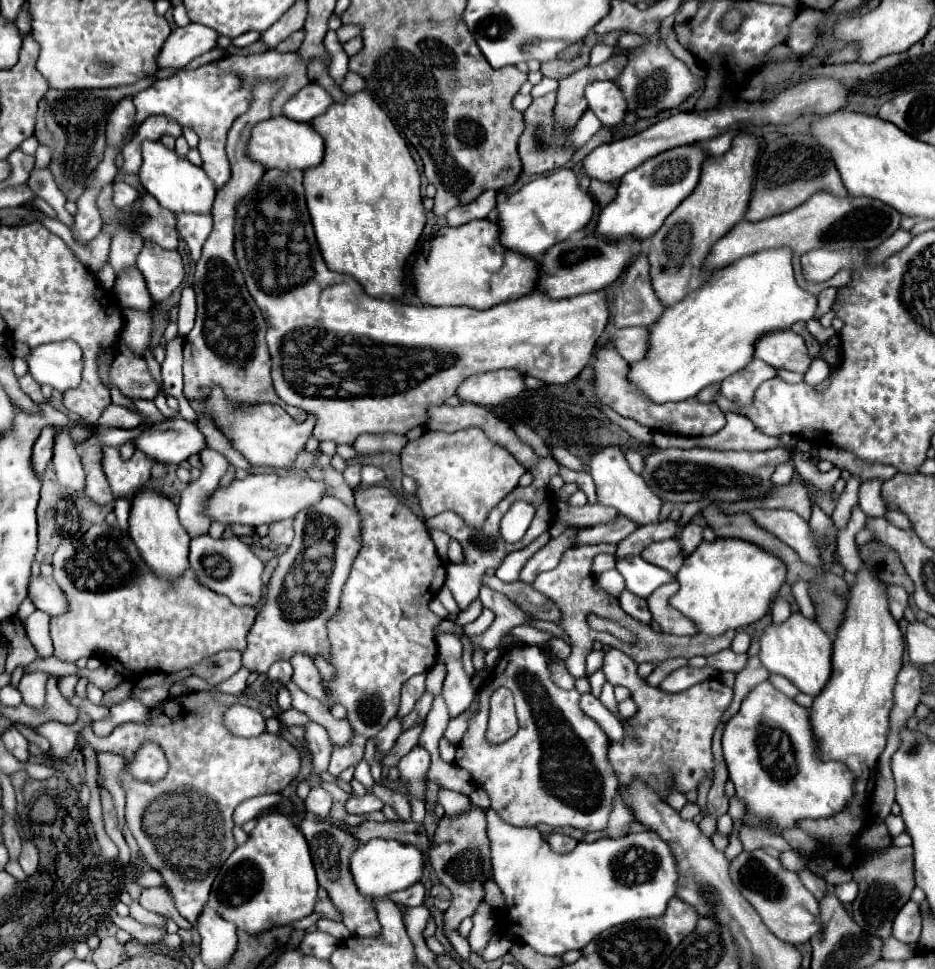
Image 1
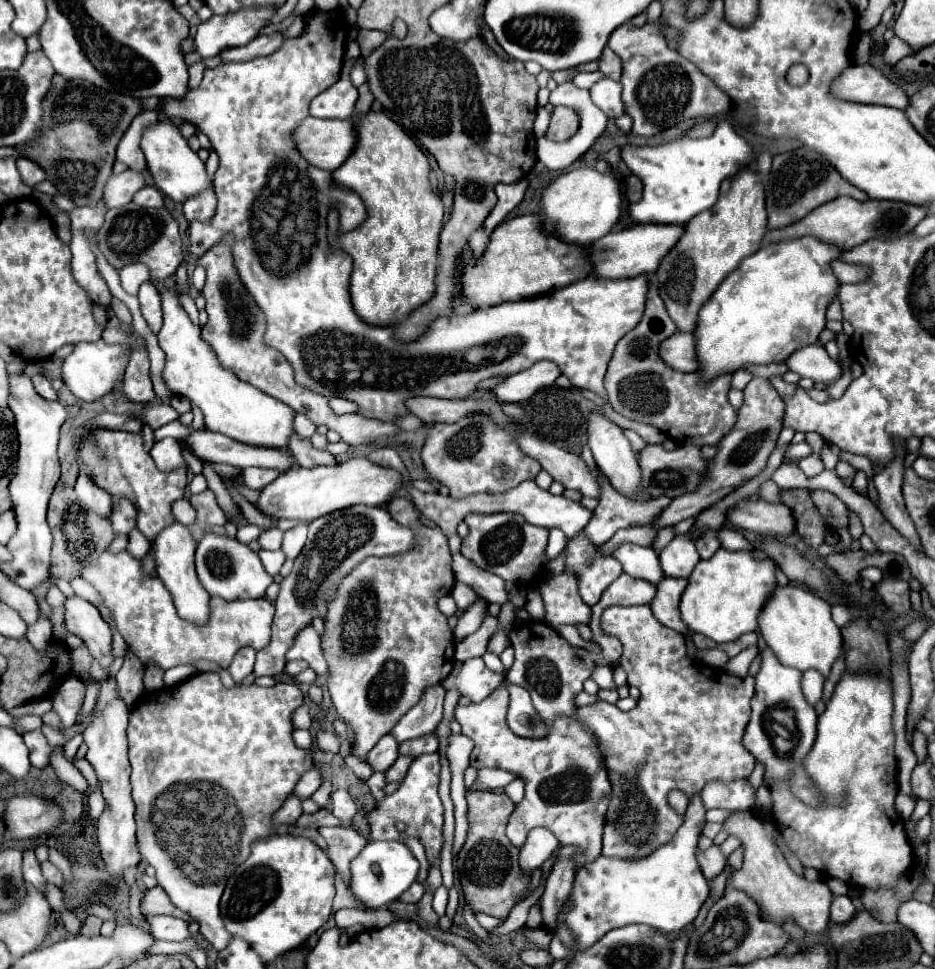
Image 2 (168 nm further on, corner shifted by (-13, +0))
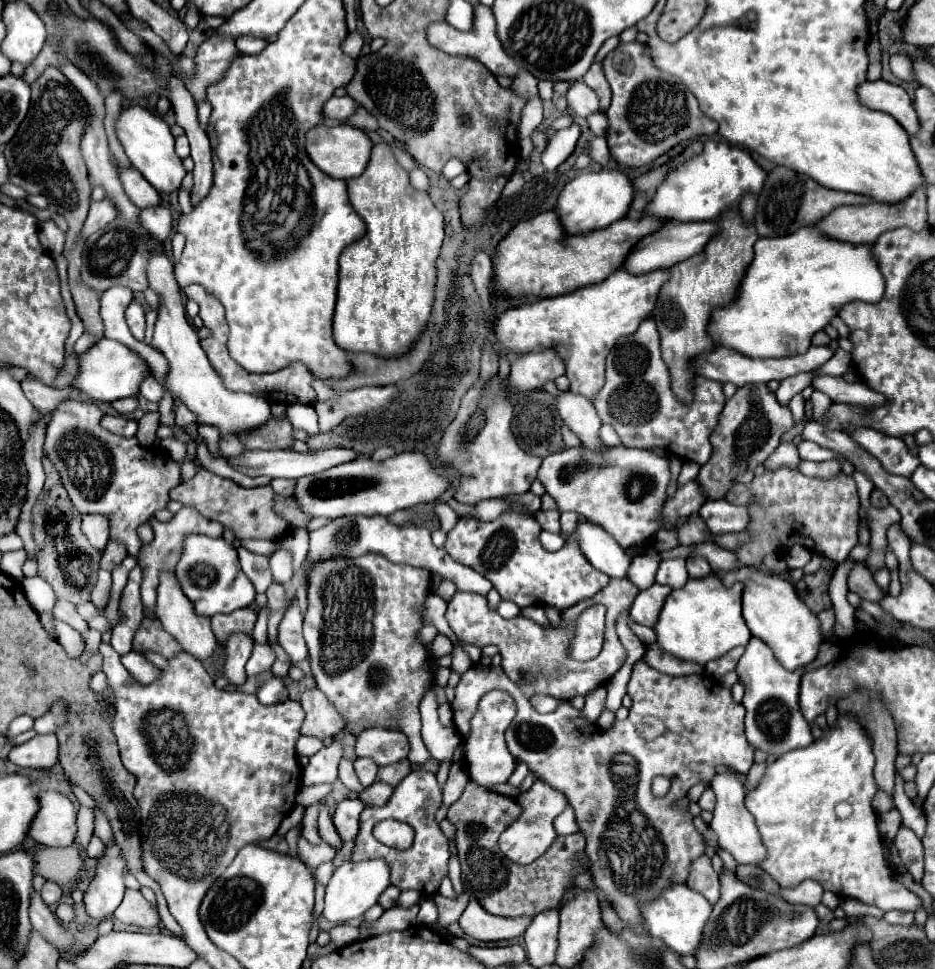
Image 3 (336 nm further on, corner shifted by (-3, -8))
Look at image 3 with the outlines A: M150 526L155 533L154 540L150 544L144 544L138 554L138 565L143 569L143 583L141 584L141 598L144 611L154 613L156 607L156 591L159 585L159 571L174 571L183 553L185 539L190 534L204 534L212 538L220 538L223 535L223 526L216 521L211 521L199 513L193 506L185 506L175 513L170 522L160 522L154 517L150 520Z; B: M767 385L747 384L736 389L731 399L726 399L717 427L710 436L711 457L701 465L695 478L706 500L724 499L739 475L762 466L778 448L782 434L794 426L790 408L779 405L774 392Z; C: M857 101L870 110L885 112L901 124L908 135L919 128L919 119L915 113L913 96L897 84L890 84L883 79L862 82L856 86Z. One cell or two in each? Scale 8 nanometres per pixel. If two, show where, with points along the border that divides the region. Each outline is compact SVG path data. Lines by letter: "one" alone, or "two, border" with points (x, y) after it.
A: one
B: one
C: one

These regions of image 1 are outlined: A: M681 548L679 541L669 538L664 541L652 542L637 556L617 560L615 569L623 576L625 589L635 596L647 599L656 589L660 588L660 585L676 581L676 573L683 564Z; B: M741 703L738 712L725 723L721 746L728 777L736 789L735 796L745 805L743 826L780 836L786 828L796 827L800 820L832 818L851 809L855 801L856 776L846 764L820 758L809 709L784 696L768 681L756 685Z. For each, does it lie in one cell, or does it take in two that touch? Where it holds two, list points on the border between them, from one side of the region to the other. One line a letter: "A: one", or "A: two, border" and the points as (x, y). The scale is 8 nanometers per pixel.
A: two, border (639, 555), (652, 564), (660, 565), (675, 575)
B: one

